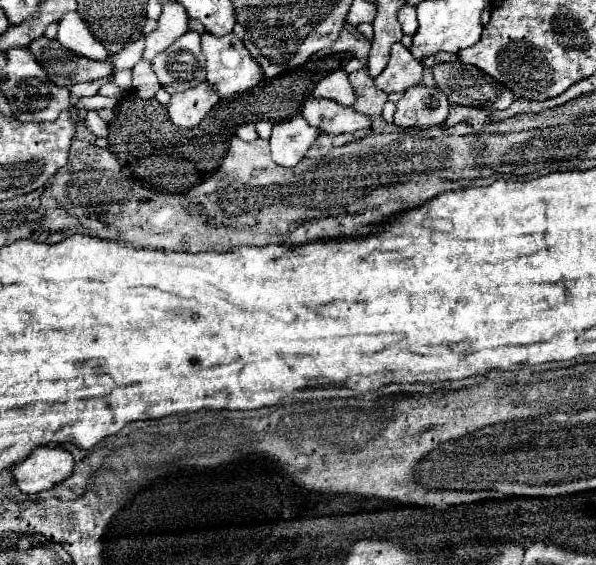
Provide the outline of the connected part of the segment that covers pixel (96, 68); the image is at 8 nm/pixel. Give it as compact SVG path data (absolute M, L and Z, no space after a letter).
M45 36L31 40L27 48L35 56L37 64L41 64L41 68L47 72L49 80L57 86L71 88L77 82L89 82L109 76L113 70L111 62L87 60L61 48L57 40L49 40Z

